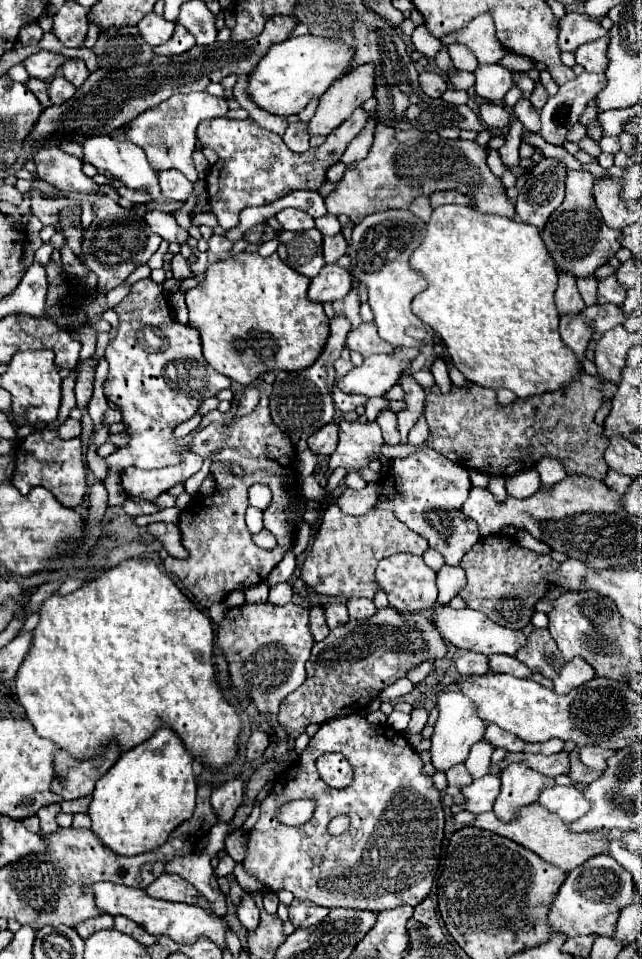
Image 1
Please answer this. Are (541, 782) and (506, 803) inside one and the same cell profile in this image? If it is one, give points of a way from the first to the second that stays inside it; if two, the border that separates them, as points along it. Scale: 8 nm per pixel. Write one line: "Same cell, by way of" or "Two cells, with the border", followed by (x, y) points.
Same cell, by way of (509, 801)

